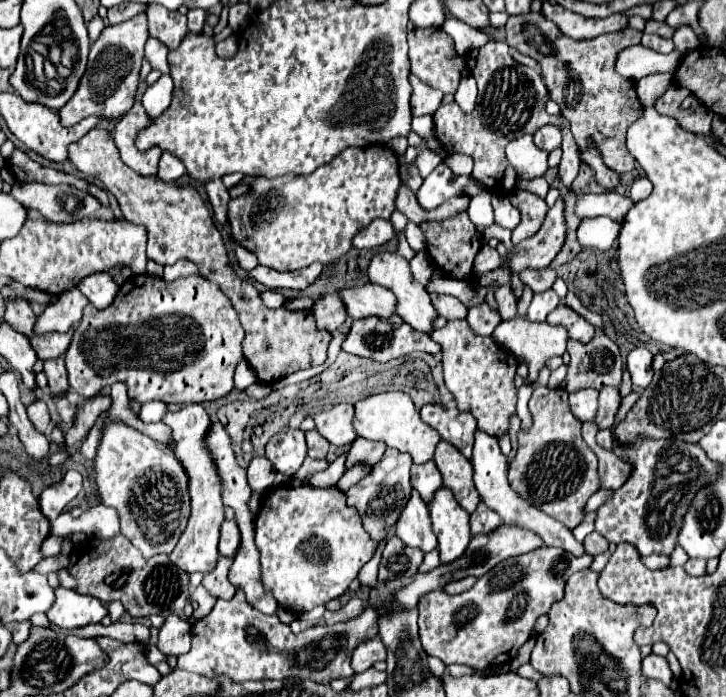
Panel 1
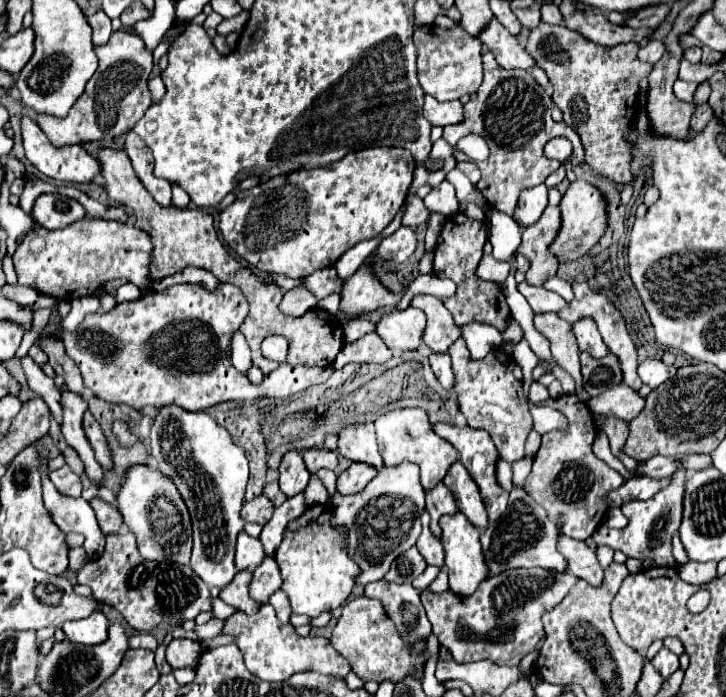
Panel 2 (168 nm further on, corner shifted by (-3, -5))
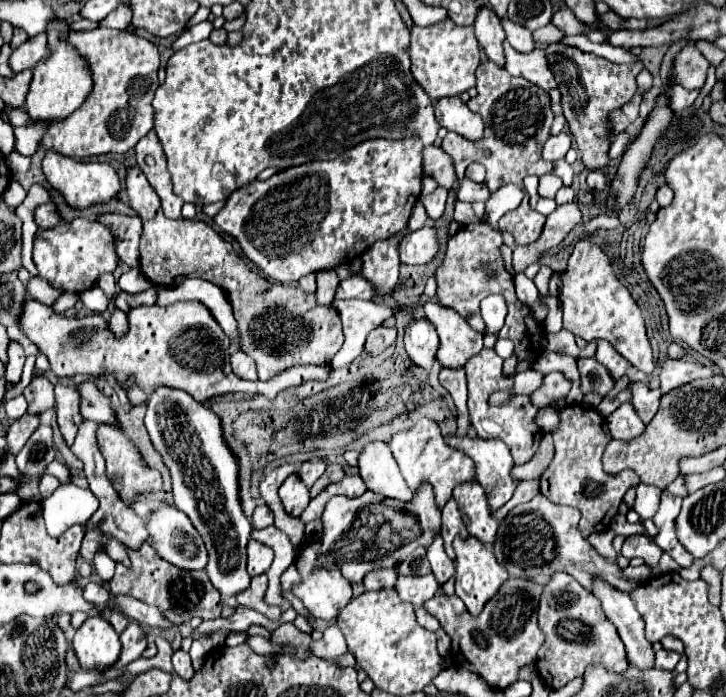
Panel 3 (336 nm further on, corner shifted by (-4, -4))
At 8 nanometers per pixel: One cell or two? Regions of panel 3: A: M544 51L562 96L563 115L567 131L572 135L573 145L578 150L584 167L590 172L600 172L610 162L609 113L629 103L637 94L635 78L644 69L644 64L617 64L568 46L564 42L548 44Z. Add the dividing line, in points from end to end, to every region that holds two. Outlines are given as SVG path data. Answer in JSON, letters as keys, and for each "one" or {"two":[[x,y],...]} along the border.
{"A":"one"}

